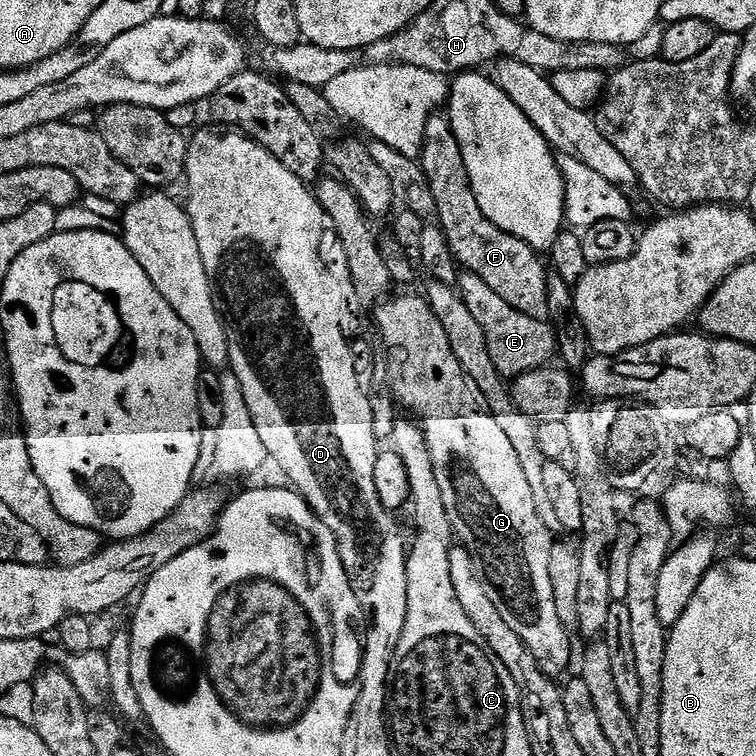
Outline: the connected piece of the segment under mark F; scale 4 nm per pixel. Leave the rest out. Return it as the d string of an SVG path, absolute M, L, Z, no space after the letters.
M433 114L426 122L424 149L418 163L426 174L426 182L430 182L438 227L444 231L457 265L463 271L473 272L482 278L482 282L486 282L502 302L510 302L514 310L535 320L548 320L547 280L550 274L545 261L544 264L540 261L543 260L541 253L526 246L526 242L506 234L506 230L498 230L498 226L478 210L478 198L474 198L474 190L466 174L466 162L462 162L462 150L458 146L458 138L454 138L447 115Z

